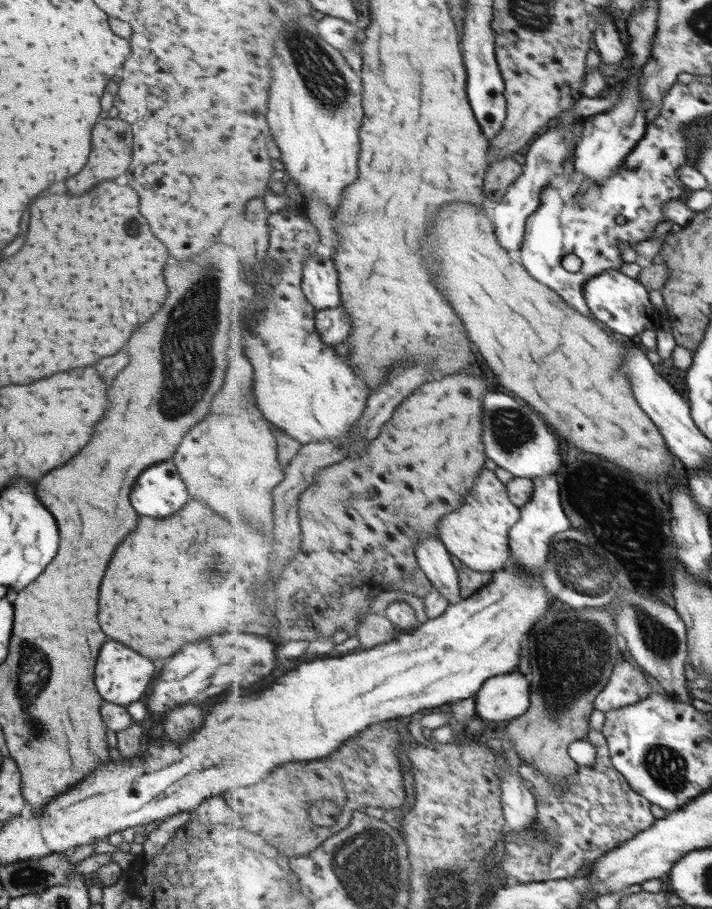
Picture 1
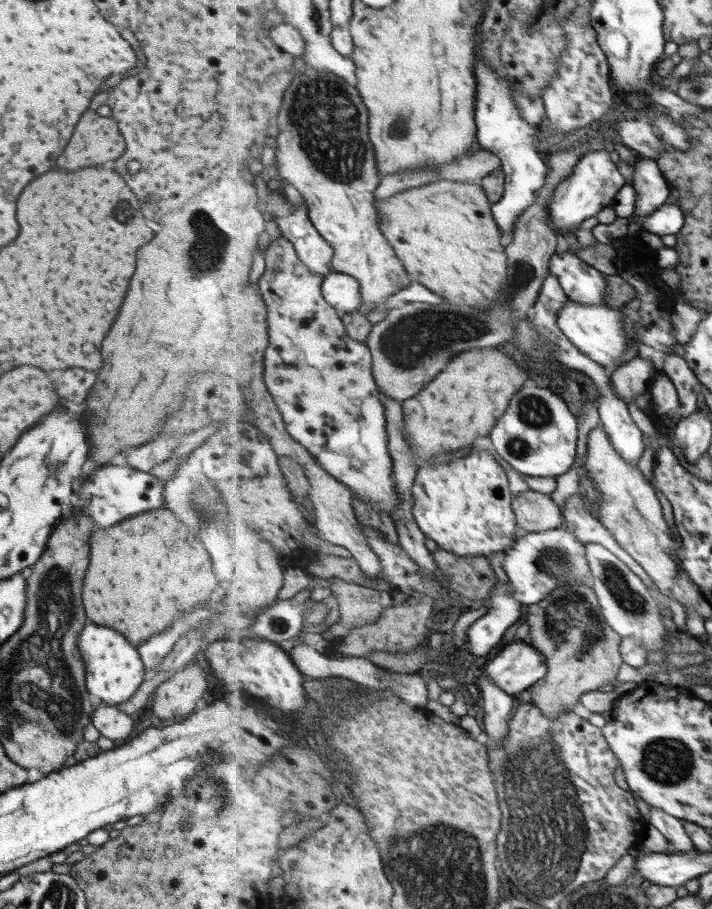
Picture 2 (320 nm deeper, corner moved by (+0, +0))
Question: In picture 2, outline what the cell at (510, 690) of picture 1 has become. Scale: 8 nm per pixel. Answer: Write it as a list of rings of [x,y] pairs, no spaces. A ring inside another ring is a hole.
[[[514,640],[501,650],[500,656],[487,666],[486,675],[490,675],[506,692],[519,696],[522,692],[530,690],[549,674],[547,656],[531,643]]]

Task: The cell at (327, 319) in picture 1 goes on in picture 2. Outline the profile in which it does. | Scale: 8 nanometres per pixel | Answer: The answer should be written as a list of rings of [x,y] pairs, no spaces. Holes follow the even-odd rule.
[[[335,272],[327,276],[324,296],[344,315],[364,306],[363,285],[355,276]]]

